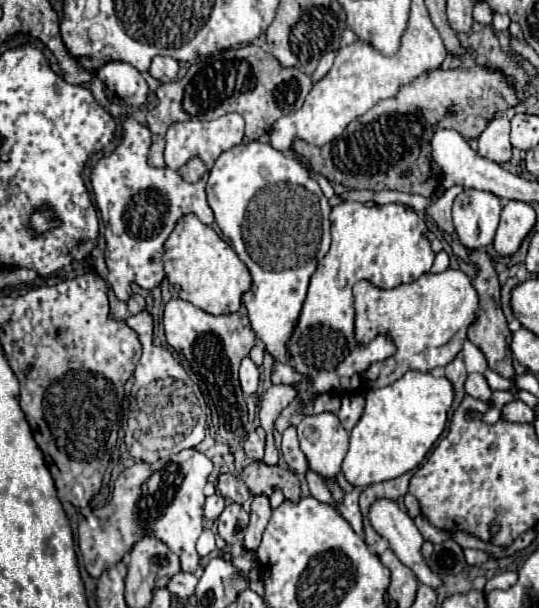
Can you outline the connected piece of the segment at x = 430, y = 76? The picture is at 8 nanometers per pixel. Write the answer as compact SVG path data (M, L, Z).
M480 65L470 69L436 69L402 85L394 97L378 101L372 109L354 119L334 141L322 147L296 141L294 151L304 155L316 173L346 189L398 189L430 199L428 193L440 187L440 169L436 169L430 157L428 141L432 131L440 127L456 129L466 139L474 139L484 131L492 113L518 103L514 87L500 71L490 71Z

